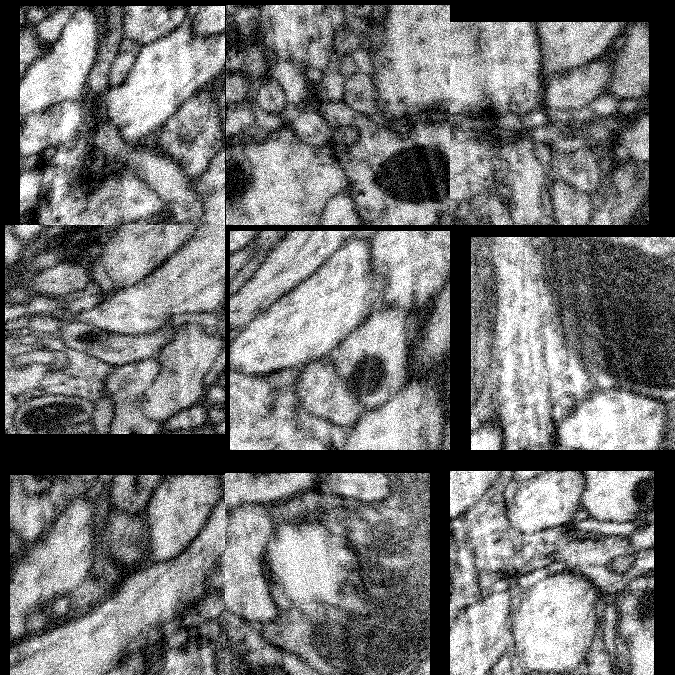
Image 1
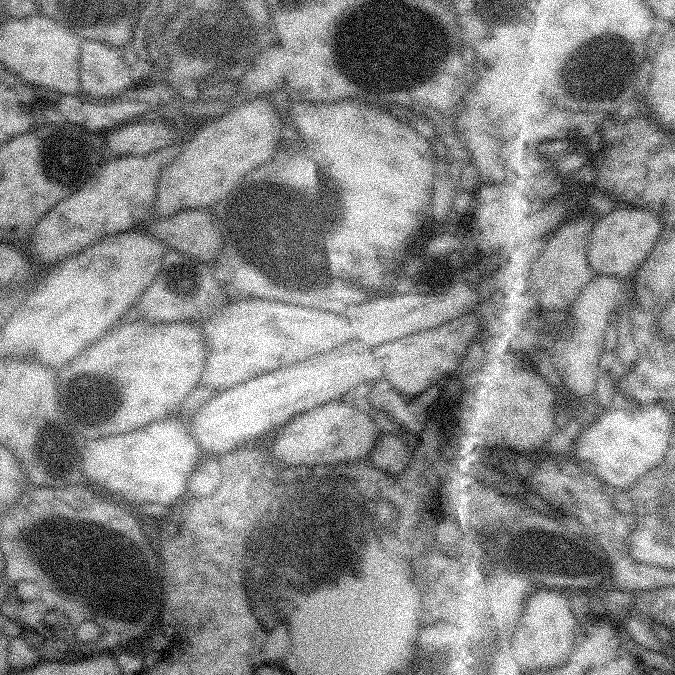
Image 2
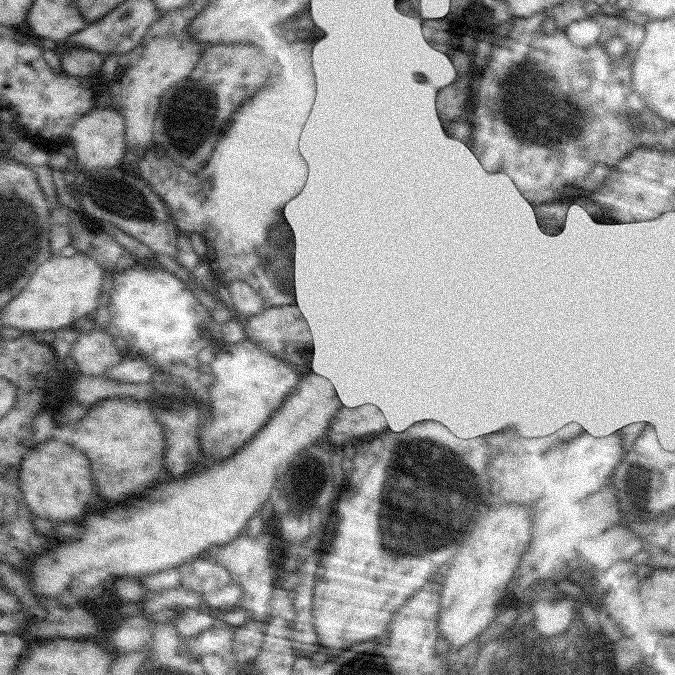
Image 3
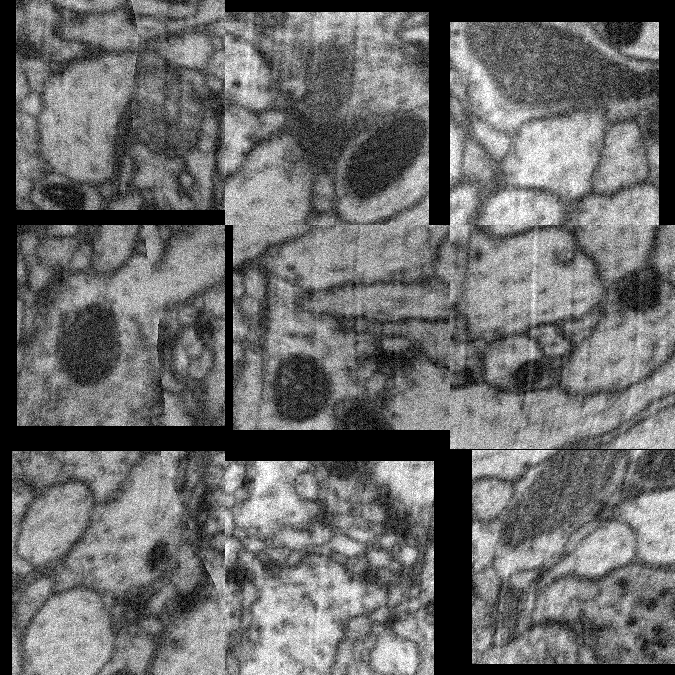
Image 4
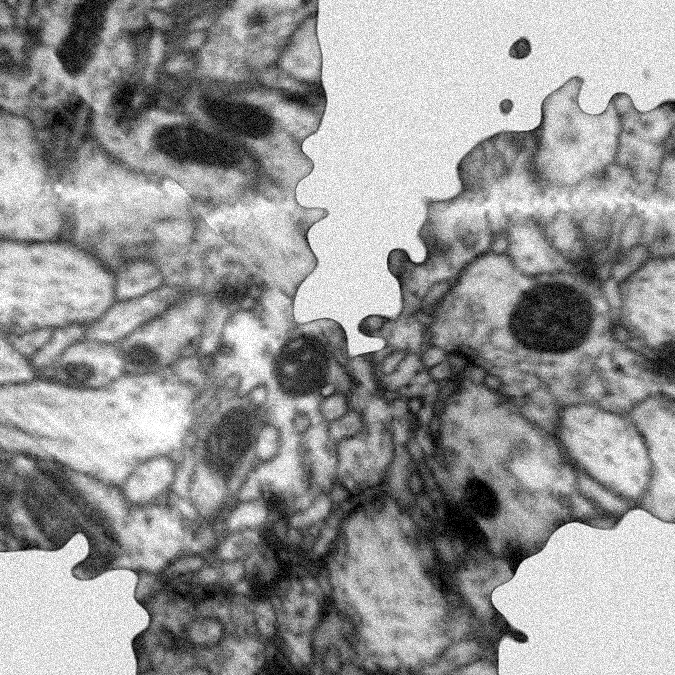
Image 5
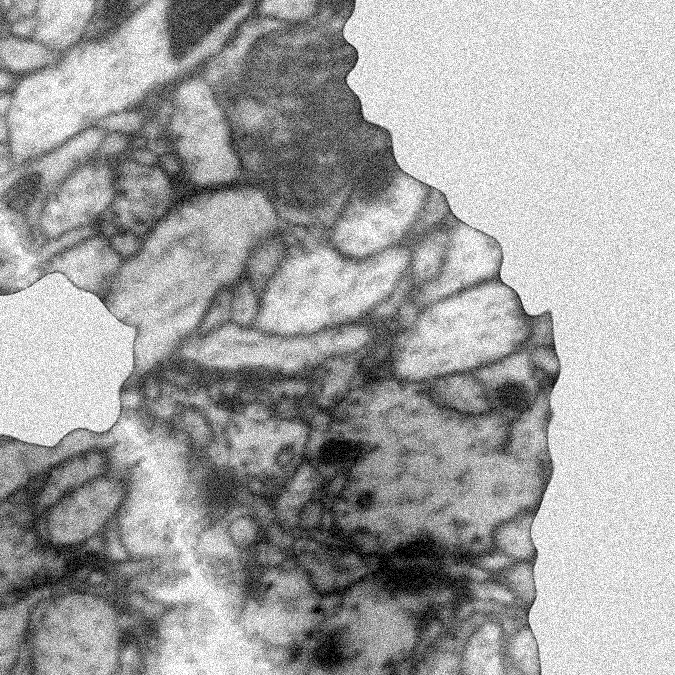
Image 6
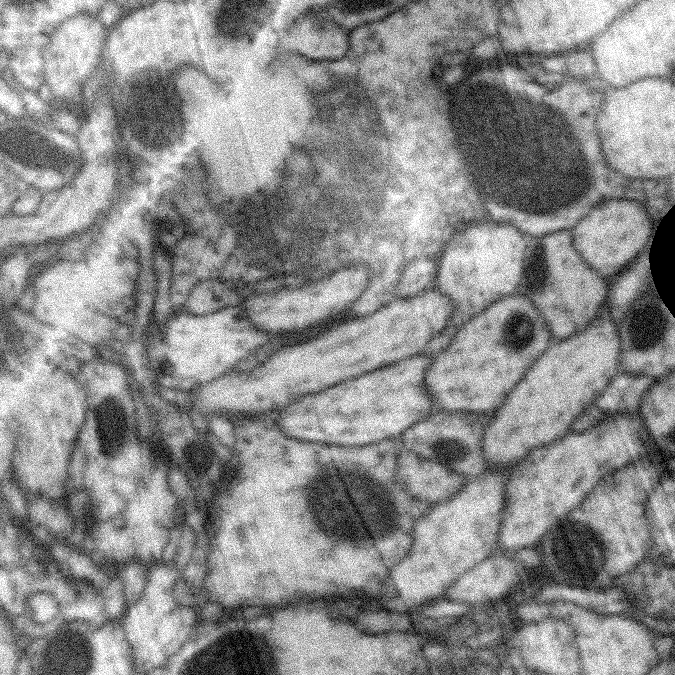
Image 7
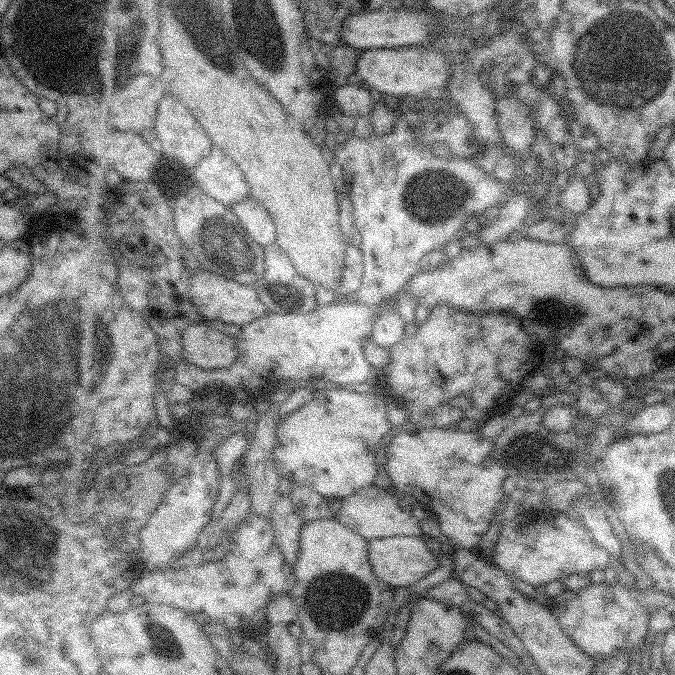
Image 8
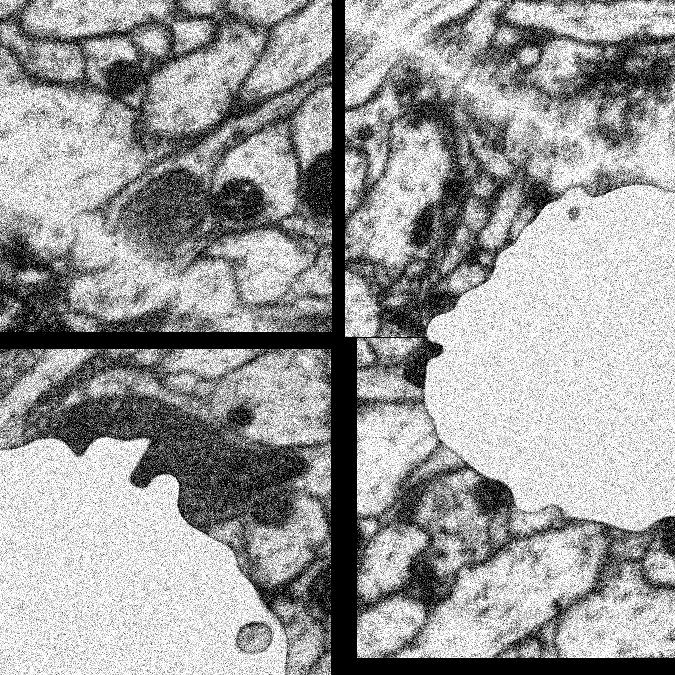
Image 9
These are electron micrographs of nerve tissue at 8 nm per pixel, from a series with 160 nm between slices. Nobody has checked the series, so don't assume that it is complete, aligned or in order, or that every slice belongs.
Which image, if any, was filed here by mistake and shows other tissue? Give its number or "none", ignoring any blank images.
8

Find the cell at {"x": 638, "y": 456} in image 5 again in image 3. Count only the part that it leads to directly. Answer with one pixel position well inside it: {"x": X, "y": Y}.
{"x": 54, "y": 480}

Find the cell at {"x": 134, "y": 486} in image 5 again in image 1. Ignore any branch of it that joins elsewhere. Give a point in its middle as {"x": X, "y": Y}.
{"x": 571, "y": 89}

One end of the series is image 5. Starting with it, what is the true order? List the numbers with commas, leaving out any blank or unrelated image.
5, 4, 9, 6, 1, 7, 2, 3

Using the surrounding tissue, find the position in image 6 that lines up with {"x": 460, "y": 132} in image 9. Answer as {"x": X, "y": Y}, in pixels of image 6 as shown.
{"x": 192, "y": 456}

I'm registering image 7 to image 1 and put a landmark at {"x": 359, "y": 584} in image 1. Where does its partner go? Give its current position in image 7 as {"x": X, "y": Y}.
{"x": 287, "y": 156}

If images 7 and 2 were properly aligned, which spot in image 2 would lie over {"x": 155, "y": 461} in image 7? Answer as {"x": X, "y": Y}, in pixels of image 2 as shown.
{"x": 476, "y": 267}

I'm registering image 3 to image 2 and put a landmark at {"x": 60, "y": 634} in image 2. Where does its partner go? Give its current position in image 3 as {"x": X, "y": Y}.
{"x": 575, "y": 14}

